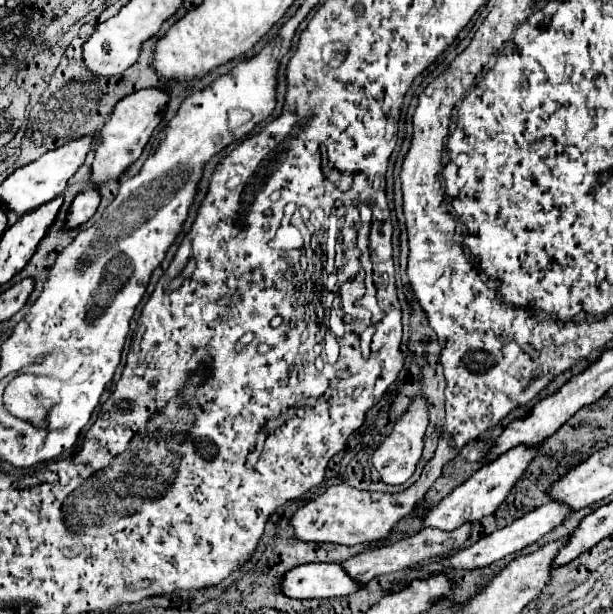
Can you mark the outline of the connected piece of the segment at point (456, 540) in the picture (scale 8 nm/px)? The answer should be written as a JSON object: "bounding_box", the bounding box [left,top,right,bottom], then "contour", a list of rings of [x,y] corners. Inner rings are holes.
{"bounding_box":[342,522,472,584],"contour":[[[472,522],[462,524],[456,530],[440,530],[440,528],[424,528],[418,534],[406,538],[406,540],[398,540],[394,544],[382,546],[382,548],[372,548],[372,550],[364,550],[360,554],[356,554],[352,560],[342,562],[344,570],[350,570],[352,578],[358,578],[362,584],[370,582],[374,576],[378,574],[390,574],[390,572],[402,572],[402,570],[410,570],[414,566],[420,566],[432,558],[444,558],[456,550],[460,550],[464,546],[464,542],[470,538],[472,532]]]}

